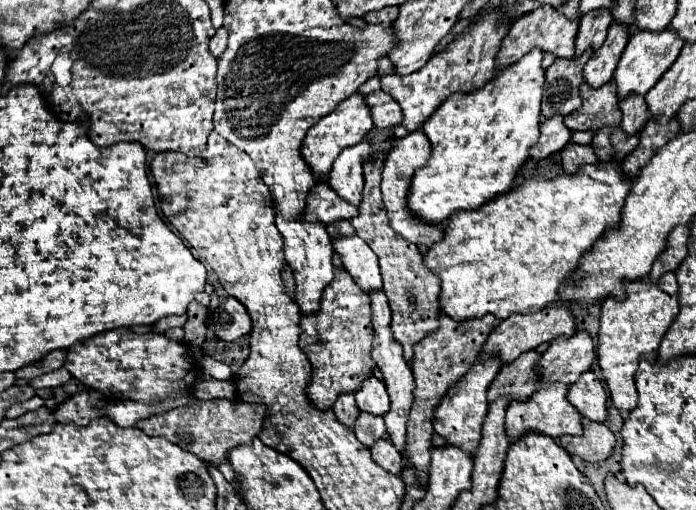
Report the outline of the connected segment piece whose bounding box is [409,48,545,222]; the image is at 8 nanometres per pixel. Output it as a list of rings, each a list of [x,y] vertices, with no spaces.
[[[533,48],[513,66],[505,66],[499,70],[483,88],[473,92],[455,92],[429,116],[423,124],[423,132],[431,142],[431,158],[429,162],[415,170],[411,190],[409,190],[409,208],[413,214],[427,222],[443,222],[457,210],[475,210],[495,198],[495,194],[503,194],[511,188],[513,178],[521,164],[529,156],[529,148],[539,140],[539,122],[541,122],[541,96],[545,70],[541,66],[543,50]]]

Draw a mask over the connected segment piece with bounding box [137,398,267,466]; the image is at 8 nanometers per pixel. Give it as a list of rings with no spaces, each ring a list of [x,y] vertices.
[[[213,398],[213,400],[193,400],[187,406],[173,408],[163,414],[153,414],[145,420],[137,422],[137,428],[143,430],[147,436],[161,436],[169,442],[185,448],[187,452],[193,452],[197,458],[219,464],[225,460],[225,454],[241,444],[249,444],[263,426],[263,418],[267,414],[267,408],[263,404],[249,404],[243,400],[225,400],[225,398]]]

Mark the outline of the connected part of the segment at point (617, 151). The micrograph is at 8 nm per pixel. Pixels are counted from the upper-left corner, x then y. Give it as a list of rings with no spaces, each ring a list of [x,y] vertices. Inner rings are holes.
[[[605,126],[597,130],[591,146],[599,160],[607,160],[613,156],[621,160],[625,154],[629,154],[629,150],[637,148],[637,142],[639,142],[639,132],[627,134],[621,126],[615,126],[615,128]]]

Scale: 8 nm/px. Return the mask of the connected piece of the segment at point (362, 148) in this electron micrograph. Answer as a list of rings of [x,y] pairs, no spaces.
[[[381,132],[363,138],[355,146],[347,146],[337,160],[333,162],[333,168],[329,172],[329,186],[347,202],[359,204],[361,202],[361,190],[363,190],[363,164],[375,156],[373,150],[393,144],[395,138],[389,138]]]

